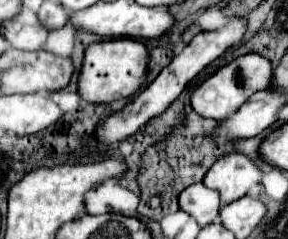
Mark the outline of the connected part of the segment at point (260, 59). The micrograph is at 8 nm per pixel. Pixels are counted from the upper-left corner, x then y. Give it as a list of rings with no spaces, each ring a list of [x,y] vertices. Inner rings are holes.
[[[258,54],[240,56],[234,62],[222,66],[216,74],[206,78],[194,90],[194,94],[192,94],[192,108],[194,108],[194,112],[198,112],[204,118],[224,120],[232,112],[236,112],[236,108],[240,108],[240,104],[244,104],[254,92],[268,90],[270,80],[272,80],[272,66],[270,66],[270,62],[264,56],[258,56]]]

